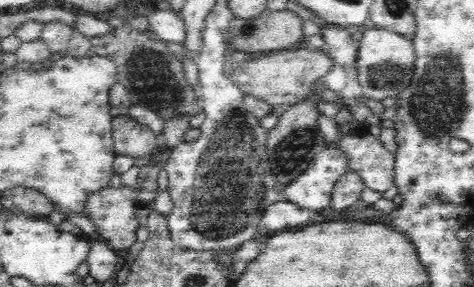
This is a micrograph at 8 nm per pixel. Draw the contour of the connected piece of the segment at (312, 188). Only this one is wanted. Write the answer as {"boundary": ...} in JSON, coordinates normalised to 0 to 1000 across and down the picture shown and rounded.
{"boundary":[[[677,383],[671,387],[669,408],[669,439],[688,481],[688,512],[671,537],[671,547],[660,554],[658,575],[652,575],[643,606],[631,617],[631,624],[622,624],[620,638],[614,638],[597,662],[597,679],[608,690],[608,704],[635,721],[635,728],[652,732],[658,742],[677,742],[677,735],[692,721],[700,721],[707,645],[719,613],[736,599],[728,544],[715,537],[711,516],[703,516],[703,502],[715,484],[715,470],[724,470],[715,460],[713,436],[705,415],[707,408],[686,404]]]}

